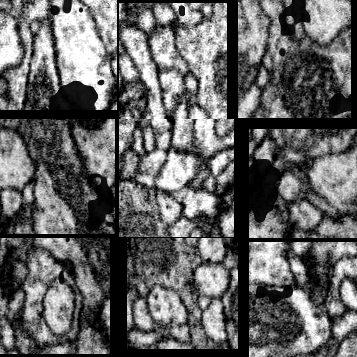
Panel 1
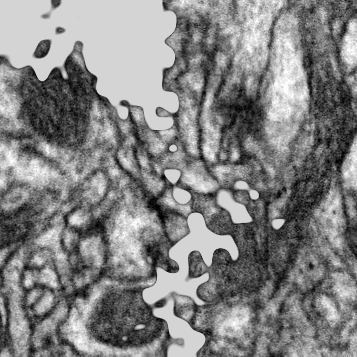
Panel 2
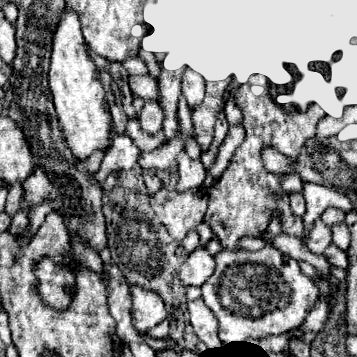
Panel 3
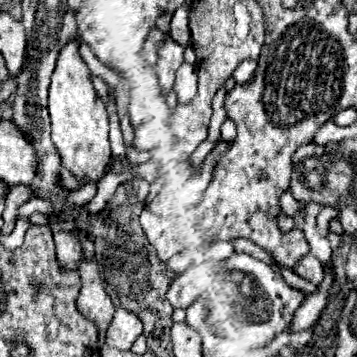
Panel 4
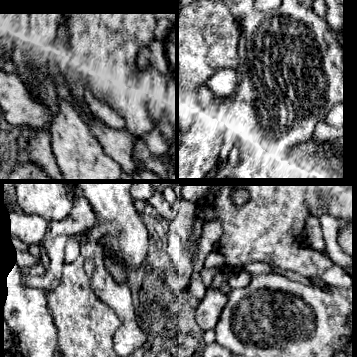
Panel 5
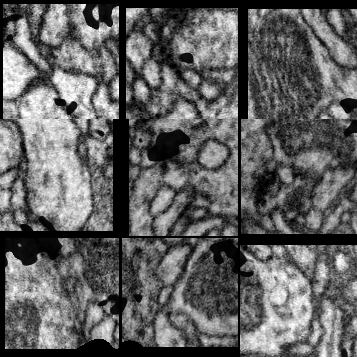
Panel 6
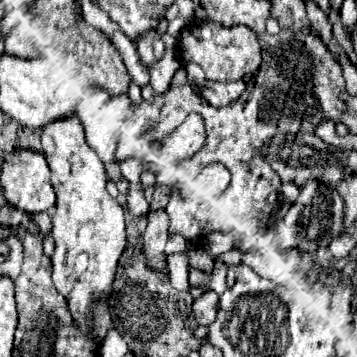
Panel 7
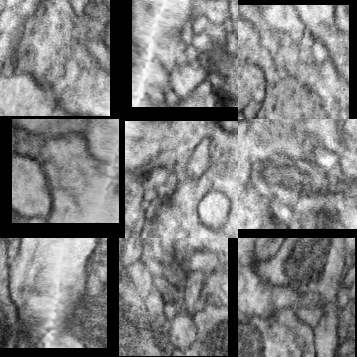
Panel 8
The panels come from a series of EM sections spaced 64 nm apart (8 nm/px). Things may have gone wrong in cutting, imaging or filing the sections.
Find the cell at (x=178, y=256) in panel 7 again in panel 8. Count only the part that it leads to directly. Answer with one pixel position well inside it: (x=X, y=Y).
(x=155, y=303)

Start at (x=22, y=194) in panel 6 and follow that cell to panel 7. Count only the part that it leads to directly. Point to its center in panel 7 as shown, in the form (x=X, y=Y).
(x=44, y=220)

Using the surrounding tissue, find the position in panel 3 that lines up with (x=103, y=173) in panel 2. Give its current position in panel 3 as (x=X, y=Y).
(x=262, y=141)

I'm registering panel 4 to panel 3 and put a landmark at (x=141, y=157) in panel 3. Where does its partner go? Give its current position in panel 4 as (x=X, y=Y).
(x=136, y=170)

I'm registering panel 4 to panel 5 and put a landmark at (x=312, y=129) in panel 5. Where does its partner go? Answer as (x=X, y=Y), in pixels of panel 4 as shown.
(x=323, y=126)

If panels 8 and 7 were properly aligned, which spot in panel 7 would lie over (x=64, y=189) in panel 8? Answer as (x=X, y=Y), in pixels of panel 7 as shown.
(x=68, y=182)

